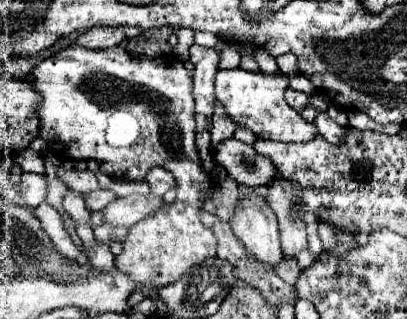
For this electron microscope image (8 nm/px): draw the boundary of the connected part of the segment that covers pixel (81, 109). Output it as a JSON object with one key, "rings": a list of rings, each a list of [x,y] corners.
{"rings":[[[71,44],[65,50],[41,60],[31,70],[29,78],[35,92],[41,96],[35,112],[39,116],[39,136],[47,144],[53,146],[55,140],[55,144],[61,146],[61,152],[65,152],[71,160],[97,160],[101,172],[113,178],[125,176],[129,180],[143,180],[153,166],[163,166],[177,180],[175,202],[161,206],[159,212],[153,212],[129,228],[129,234],[123,242],[123,254],[115,258],[117,270],[145,288],[163,288],[179,280],[191,266],[215,256],[215,234],[211,228],[201,224],[199,212],[203,200],[217,186],[217,180],[205,172],[195,146],[193,82],[179,58],[131,56],[123,46],[91,50],[79,44]]]}

